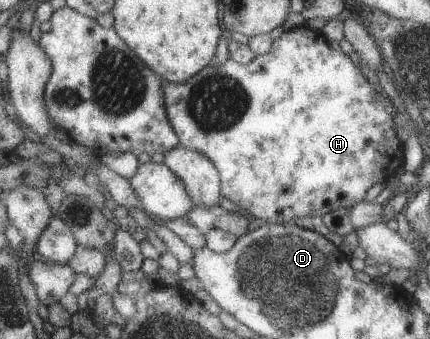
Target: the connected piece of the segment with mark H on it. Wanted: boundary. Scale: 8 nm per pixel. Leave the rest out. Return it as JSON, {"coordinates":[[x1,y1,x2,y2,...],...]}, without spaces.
{"coordinates":[[303,27,284,31,279,39,274,40,274,46,267,54,257,55,248,65,241,64,233,58,228,58,222,64,209,63,186,83,164,80,163,90,169,120,180,136,182,145,206,154,220,169,225,198,231,200,239,211,250,217,262,218,265,222,289,223,305,216,324,217,340,208,351,209,357,203,365,201,367,192,377,182,387,183,394,180,405,164,405,150,397,136,397,126,393,120,393,114,397,113,395,106,387,96,379,96,375,86,361,74,361,70,353,64,349,55,335,50,321,30]]}

